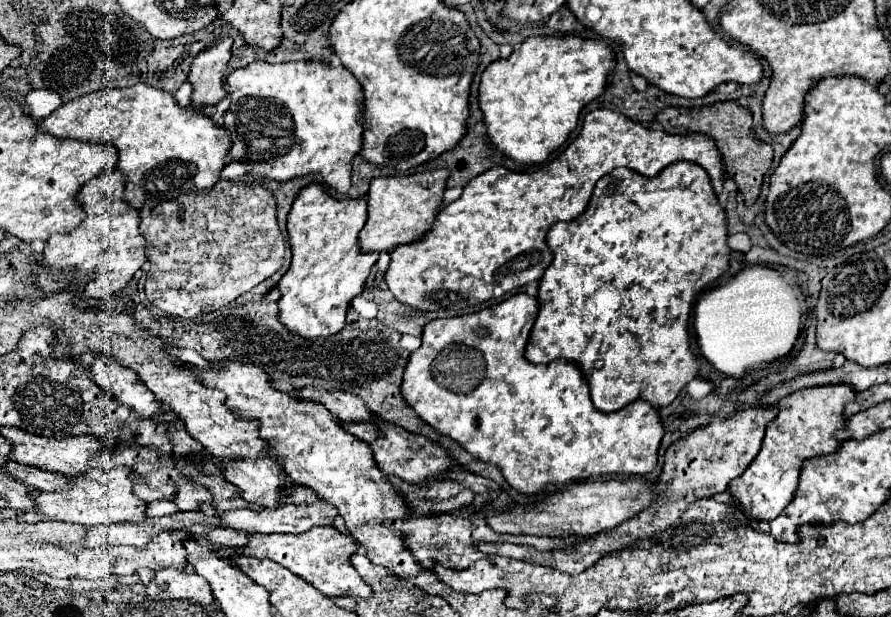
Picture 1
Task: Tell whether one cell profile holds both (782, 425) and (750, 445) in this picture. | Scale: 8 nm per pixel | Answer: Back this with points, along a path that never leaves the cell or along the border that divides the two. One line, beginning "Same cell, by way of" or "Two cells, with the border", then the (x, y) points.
Two cells, with the border (728, 490), (730, 483), (746, 471), (750, 463), (760, 452), (766, 427), (778, 416), (779, 409), (777, 406)

